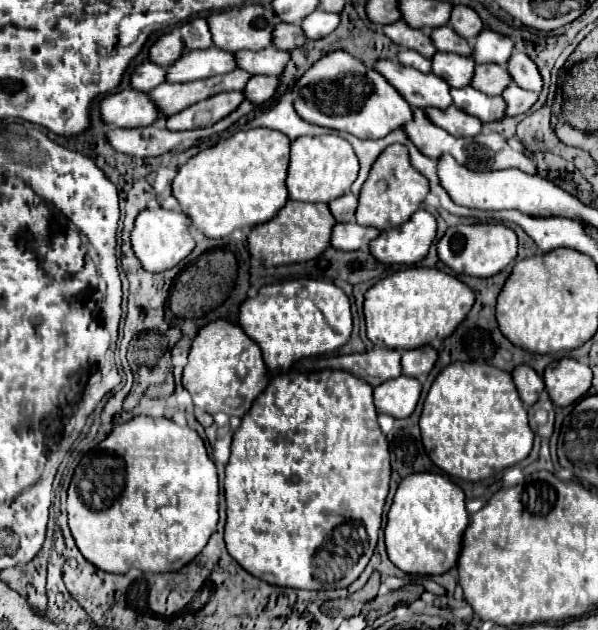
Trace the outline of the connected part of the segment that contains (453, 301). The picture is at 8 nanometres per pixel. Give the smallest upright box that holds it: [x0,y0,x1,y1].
[366,267,474,349]

